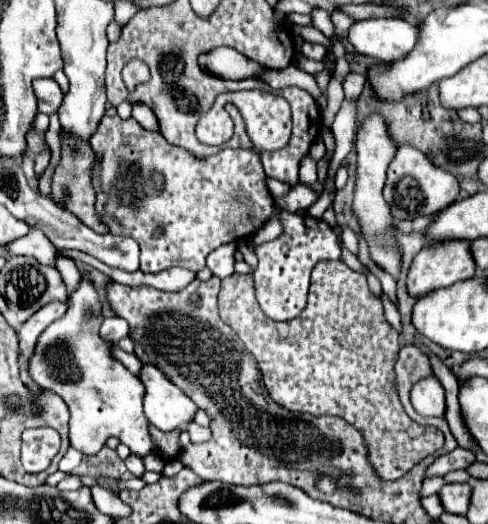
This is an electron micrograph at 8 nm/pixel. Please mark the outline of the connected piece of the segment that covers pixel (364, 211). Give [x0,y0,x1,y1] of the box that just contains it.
[354,115,400,279]

